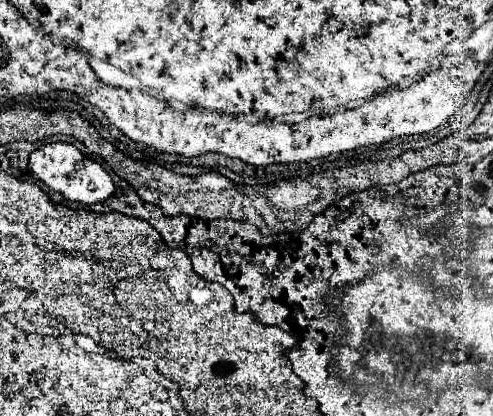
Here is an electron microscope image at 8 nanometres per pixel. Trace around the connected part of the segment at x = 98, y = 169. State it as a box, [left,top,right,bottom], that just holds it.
[28,141,114,205]

